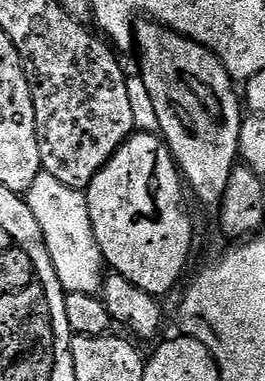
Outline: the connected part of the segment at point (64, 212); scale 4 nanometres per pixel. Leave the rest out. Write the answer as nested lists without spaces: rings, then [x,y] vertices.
[[[42,170],[35,182],[31,182],[23,199],[27,202],[31,214],[35,214],[39,230],[43,230],[45,245],[55,266],[55,274],[66,293],[100,293],[103,283],[103,257],[99,242],[95,238],[95,230],[91,226],[91,212],[85,192],[79,188],[63,186],[59,178],[51,178],[51,174]]]

